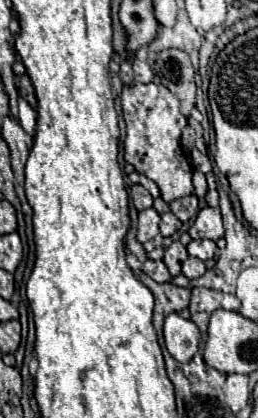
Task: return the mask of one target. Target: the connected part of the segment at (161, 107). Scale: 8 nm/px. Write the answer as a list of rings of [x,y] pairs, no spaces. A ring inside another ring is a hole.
[[[136,82],[132,88],[122,90],[122,112],[126,122],[124,160],[158,184],[164,202],[192,196],[192,166],[180,146],[182,130],[188,124],[180,112],[180,100],[162,84]]]

